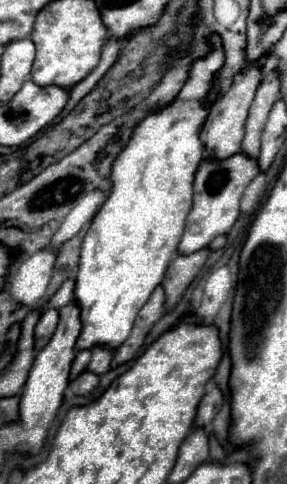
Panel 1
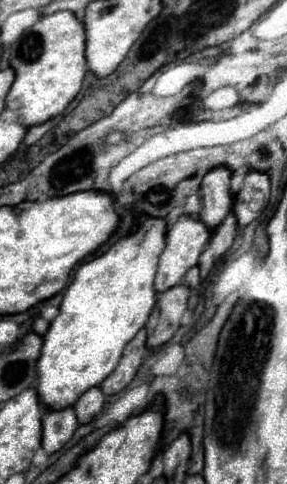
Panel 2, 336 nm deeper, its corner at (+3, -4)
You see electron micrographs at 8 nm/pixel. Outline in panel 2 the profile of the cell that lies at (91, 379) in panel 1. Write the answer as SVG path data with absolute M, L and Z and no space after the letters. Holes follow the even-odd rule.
M91 387L89 391L85 391L85 393L77 399L77 403L75 403L73 407L75 407L75 411L77 411L79 423L89 423L89 421L93 421L93 419L101 413L104 405L105 395L103 395L103 391L101 391L99 387Z

